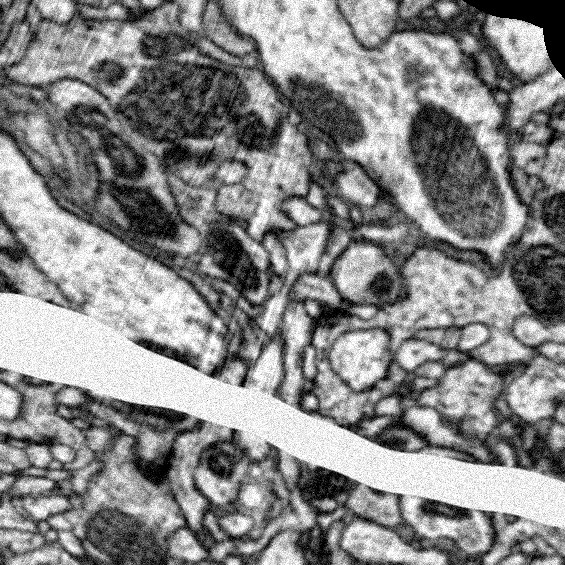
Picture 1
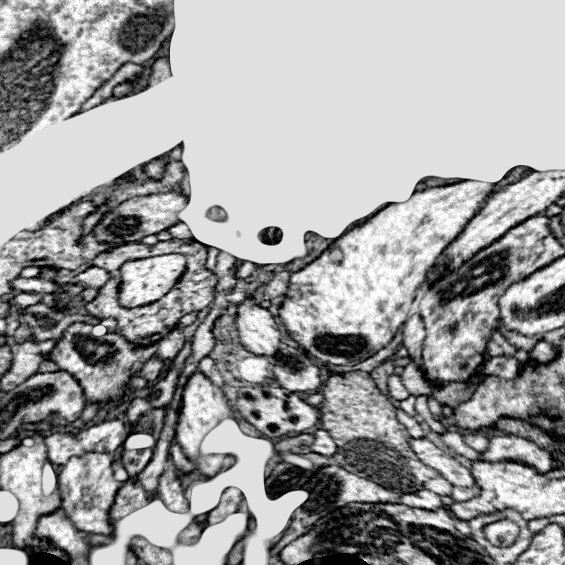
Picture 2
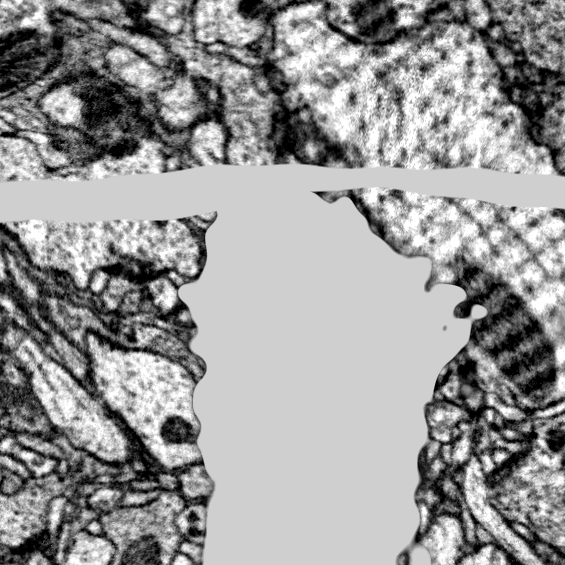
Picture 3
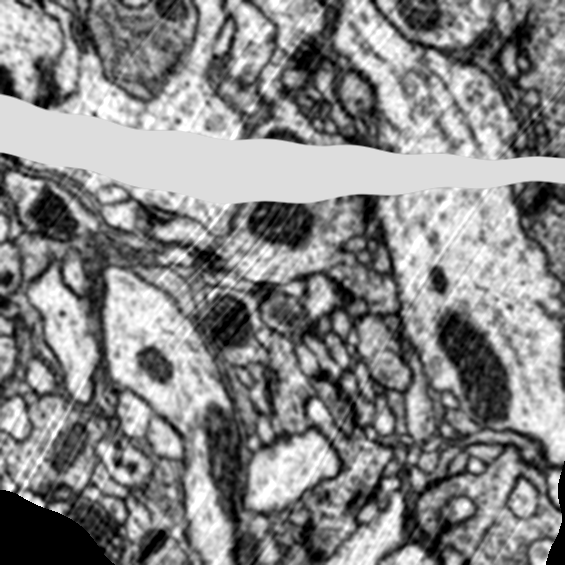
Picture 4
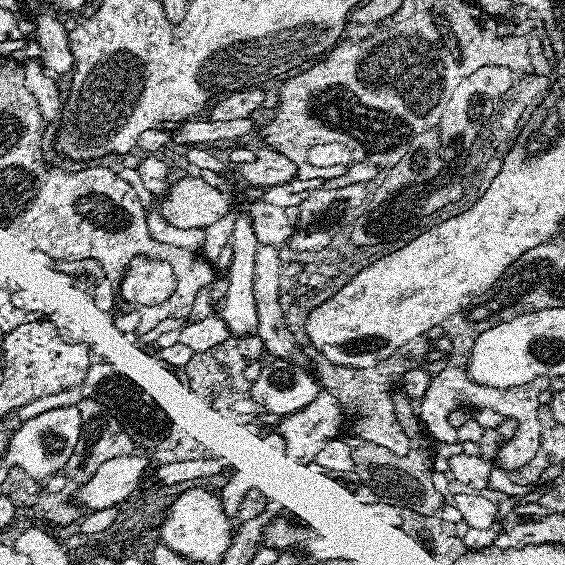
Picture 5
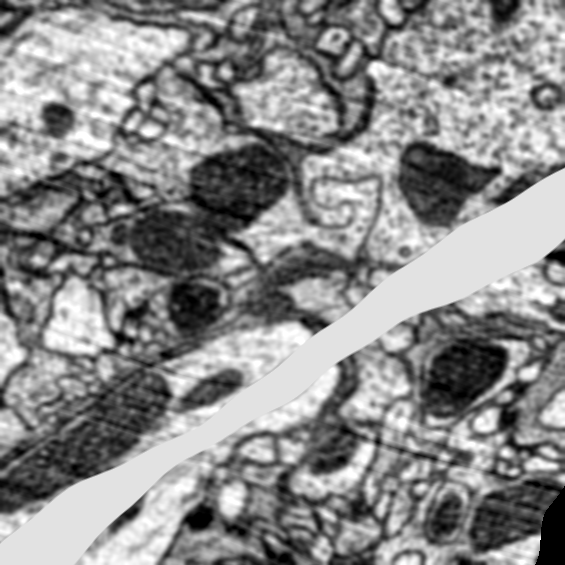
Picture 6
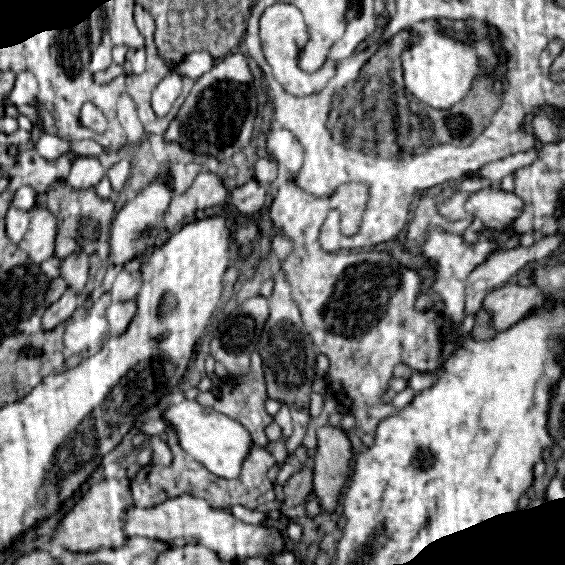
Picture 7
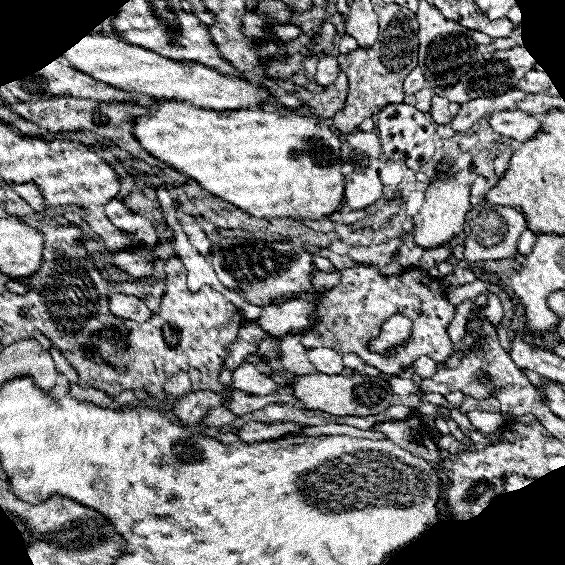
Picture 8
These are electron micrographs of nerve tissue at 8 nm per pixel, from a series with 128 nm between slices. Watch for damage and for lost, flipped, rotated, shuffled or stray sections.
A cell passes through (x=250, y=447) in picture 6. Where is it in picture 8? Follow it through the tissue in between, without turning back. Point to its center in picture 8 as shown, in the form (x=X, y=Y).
(x=362, y=189)

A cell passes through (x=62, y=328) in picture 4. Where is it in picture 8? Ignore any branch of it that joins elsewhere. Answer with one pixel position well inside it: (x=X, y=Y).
(x=129, y=67)

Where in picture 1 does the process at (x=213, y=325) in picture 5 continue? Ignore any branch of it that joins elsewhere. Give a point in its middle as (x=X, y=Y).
(x=309, y=402)

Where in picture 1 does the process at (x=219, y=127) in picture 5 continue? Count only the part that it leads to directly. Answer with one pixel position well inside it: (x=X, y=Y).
(x=359, y=187)

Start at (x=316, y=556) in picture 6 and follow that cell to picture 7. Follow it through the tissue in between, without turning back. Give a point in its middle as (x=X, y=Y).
(x=51, y=268)

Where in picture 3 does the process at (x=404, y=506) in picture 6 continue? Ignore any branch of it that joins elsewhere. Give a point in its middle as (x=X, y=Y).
(x=95, y=554)

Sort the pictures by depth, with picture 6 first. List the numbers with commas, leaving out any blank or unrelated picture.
6, 7, 4, 3, 8, 2, 1, 5

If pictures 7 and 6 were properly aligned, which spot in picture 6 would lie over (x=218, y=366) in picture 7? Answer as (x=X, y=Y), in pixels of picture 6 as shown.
(x=165, y=323)

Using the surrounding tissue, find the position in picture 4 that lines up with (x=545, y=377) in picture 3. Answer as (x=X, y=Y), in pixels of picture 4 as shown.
(x=494, y=389)

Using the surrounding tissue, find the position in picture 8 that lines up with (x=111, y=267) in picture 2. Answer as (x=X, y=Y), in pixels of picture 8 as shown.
(x=393, y=371)

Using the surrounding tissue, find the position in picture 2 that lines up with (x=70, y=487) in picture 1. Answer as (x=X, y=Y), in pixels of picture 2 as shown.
(x=426, y=443)

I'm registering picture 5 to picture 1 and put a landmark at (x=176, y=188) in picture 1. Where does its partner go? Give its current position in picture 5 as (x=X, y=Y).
(x=386, y=171)

